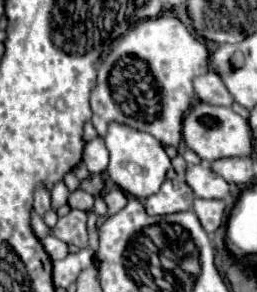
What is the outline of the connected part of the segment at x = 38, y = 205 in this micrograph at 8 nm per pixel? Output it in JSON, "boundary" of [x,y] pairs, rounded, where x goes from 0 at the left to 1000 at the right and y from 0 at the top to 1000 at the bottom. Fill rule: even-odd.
{"boundary":[[[148,637],[132,658],[132,719],[148,740],[171,747],[171,733],[195,719],[195,658],[171,637]]]}

